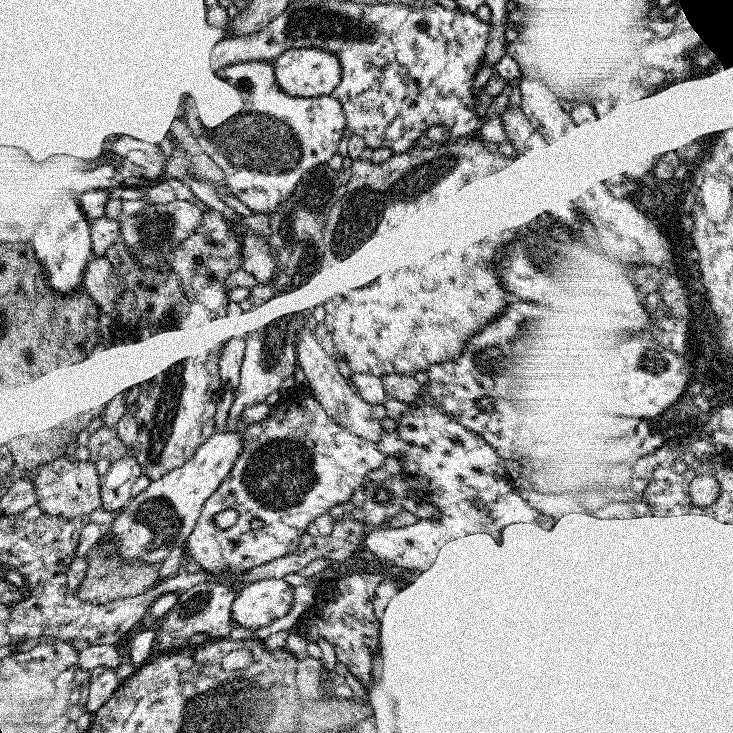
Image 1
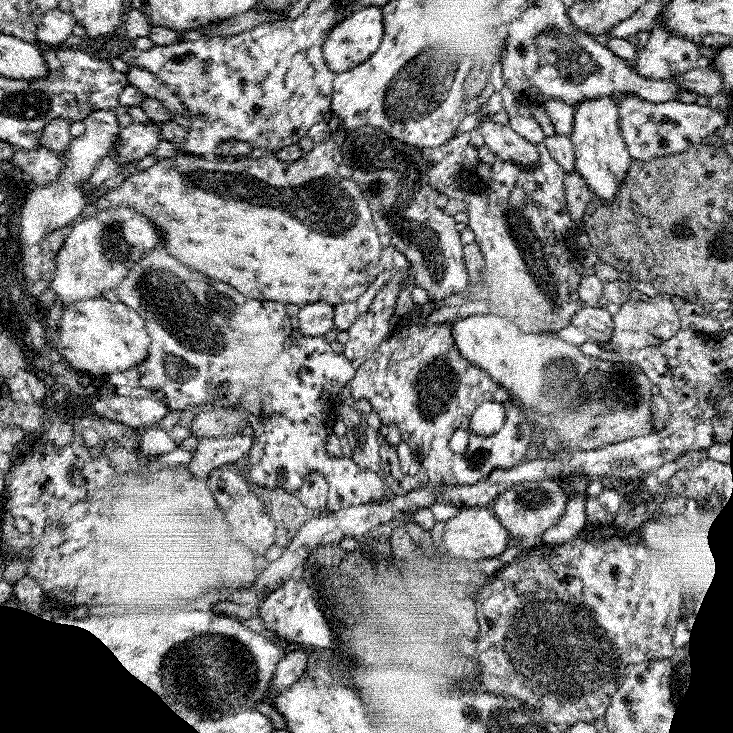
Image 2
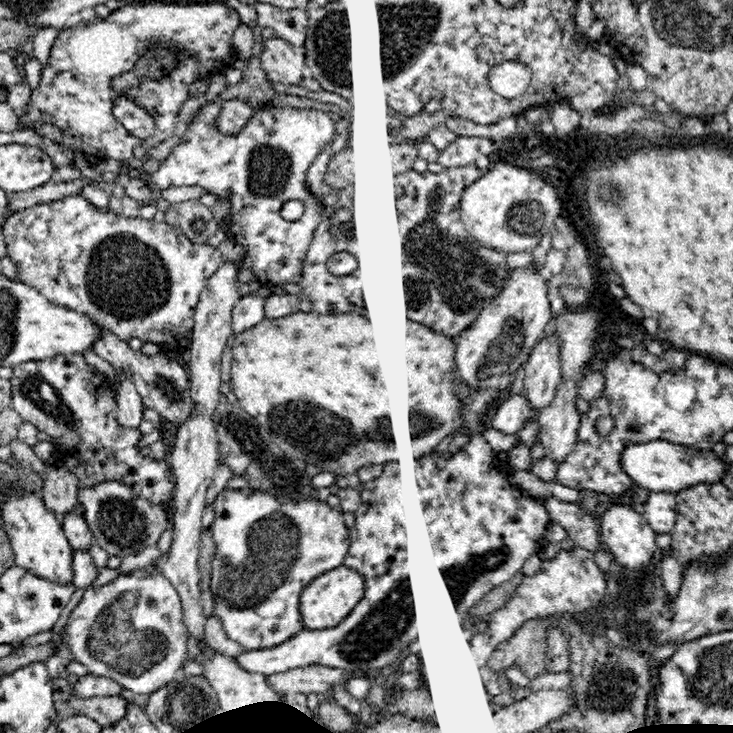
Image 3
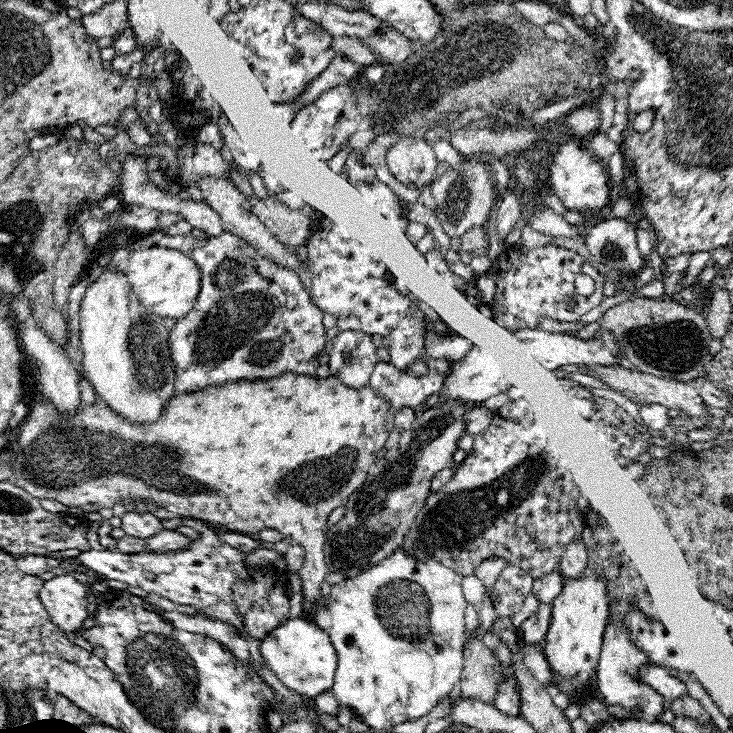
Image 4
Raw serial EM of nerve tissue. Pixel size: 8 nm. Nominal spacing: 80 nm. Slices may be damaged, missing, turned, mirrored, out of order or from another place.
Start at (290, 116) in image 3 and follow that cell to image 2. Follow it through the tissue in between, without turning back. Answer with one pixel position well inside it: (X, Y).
(301, 393)

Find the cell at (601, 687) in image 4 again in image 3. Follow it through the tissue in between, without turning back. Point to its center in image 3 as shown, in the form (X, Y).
(24, 700)

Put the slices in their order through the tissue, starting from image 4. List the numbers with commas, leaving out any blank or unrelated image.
4, 2, 1, 3

